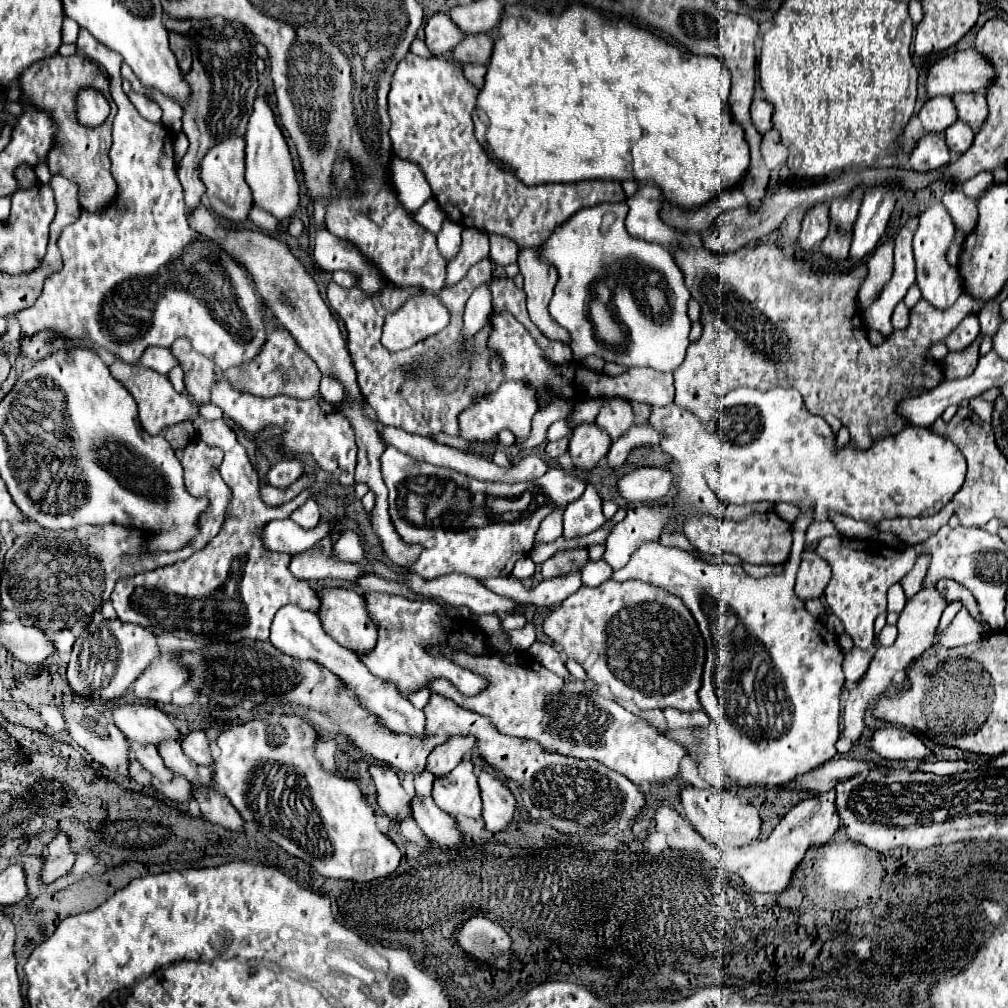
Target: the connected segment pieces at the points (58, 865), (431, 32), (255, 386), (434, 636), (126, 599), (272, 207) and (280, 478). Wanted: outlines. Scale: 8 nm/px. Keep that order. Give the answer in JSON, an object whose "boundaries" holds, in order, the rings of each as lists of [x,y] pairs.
{"boundaries":[[[[58,833],[58,835],[50,841],[50,845],[46,847],[42,859],[44,859],[44,865],[42,865],[42,875],[40,875],[40,879],[42,879],[44,885],[50,885],[50,883],[54,883],[58,877],[66,875],[66,873],[72,869],[72,865],[74,865],[74,861],[76,861],[76,855],[72,853],[72,849],[70,849],[70,845],[68,845],[68,837],[62,835],[62,833]]],[[[446,13],[432,15],[424,27],[424,35],[426,47],[430,49],[432,55],[444,55],[462,41],[460,29],[450,21]]],[[[276,327],[268,333],[266,343],[258,351],[258,357],[252,361],[244,361],[242,365],[234,365],[222,373],[228,383],[242,393],[258,395],[258,397],[274,397],[274,395],[290,395],[298,399],[310,399],[318,393],[322,373],[318,365],[314,365],[314,359],[308,357],[298,343],[292,339],[292,335],[284,327]]],[[[370,591],[364,595],[366,611],[370,619],[378,625],[378,641],[370,653],[358,653],[358,659],[370,669],[370,673],[382,681],[392,683],[398,693],[408,699],[410,693],[426,689],[434,679],[448,679],[452,681],[458,691],[464,695],[476,695],[482,693],[490,681],[486,675],[474,673],[466,667],[460,667],[452,659],[444,655],[432,653],[436,647],[450,645],[444,637],[444,617],[442,617],[442,605],[432,599],[406,599],[402,595],[390,595],[390,593],[376,593]]],[[[204,417],[194,419],[194,429],[200,441],[224,451],[220,473],[226,485],[232,489],[230,513],[234,513],[234,517],[228,517],[222,533],[218,533],[218,537],[214,537],[204,549],[196,551],[186,561],[176,561],[172,565],[118,581],[112,593],[112,605],[118,613],[118,619],[142,625],[156,635],[170,633],[174,637],[192,639],[204,645],[212,641],[240,639],[268,641],[272,617],[282,605],[292,603],[300,609],[316,611],[318,597],[308,581],[296,579],[290,573],[290,555],[262,549],[258,529],[262,529],[266,521],[286,519],[288,513],[312,497],[312,491],[306,489],[280,507],[264,505],[258,497],[258,473],[252,467],[246,449],[236,439],[234,429],[224,419],[208,421]]],[[[256,97],[254,113],[248,123],[246,139],[246,181],[254,193],[254,205],[268,211],[276,219],[292,219],[300,205],[300,185],[296,179],[288,143],[276,125],[274,113],[264,97]]],[[[284,459],[268,469],[266,483],[278,489],[288,489],[300,475],[302,475],[302,463],[298,459]]]]}

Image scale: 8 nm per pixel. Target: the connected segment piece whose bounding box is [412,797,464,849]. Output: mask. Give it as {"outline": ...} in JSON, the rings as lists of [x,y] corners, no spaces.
{"outline":[[[432,797],[426,799],[412,799],[412,817],[418,823],[418,827],[426,833],[426,837],[440,845],[440,847],[460,847],[464,845],[464,837],[458,829],[458,823],[454,817],[438,809],[432,801]]]}

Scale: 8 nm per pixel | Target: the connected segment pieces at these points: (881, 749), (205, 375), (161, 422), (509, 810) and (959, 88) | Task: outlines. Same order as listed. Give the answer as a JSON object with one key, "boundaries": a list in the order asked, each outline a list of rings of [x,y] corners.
{"boundaries":[[[[898,727],[874,731],[872,749],[886,759],[902,759],[902,761],[924,761],[930,757],[934,759],[930,749],[924,747],[924,743],[914,733]]],[[[184,337],[178,339],[170,349],[184,369],[184,385],[186,391],[192,395],[194,403],[210,403],[210,389],[218,377],[214,363],[208,357],[202,357],[198,351],[194,351],[190,341]]],[[[116,359],[112,365],[110,365],[110,373],[126,383],[126,389],[134,395],[136,403],[138,403],[138,411],[140,411],[140,423],[142,427],[150,433],[150,435],[158,435],[162,433],[162,429],[166,425],[176,425],[178,421],[186,421],[186,419],[194,419],[198,415],[198,409],[196,405],[192,405],[188,401],[186,395],[178,393],[166,375],[160,375],[160,373],[154,373],[152,369],[146,369],[144,365],[140,363],[126,363],[122,359]]],[[[480,773],[478,783],[482,789],[482,807],[484,807],[482,817],[486,829],[492,833],[508,829],[514,823],[514,809],[516,809],[514,795],[502,781],[498,781],[488,773]]],[[[964,49],[956,51],[954,57],[942,57],[938,59],[926,79],[926,93],[928,97],[946,95],[952,97],[954,93],[966,93],[966,91],[980,91],[988,87],[990,79],[994,77],[994,71],[982,53],[976,49]]]]}

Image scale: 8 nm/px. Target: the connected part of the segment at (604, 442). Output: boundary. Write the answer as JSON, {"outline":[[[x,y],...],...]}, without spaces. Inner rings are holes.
{"outline":[[[594,423],[576,425],[570,435],[568,453],[576,469],[592,471],[602,457],[606,457],[612,441],[606,431],[598,429]]]}

